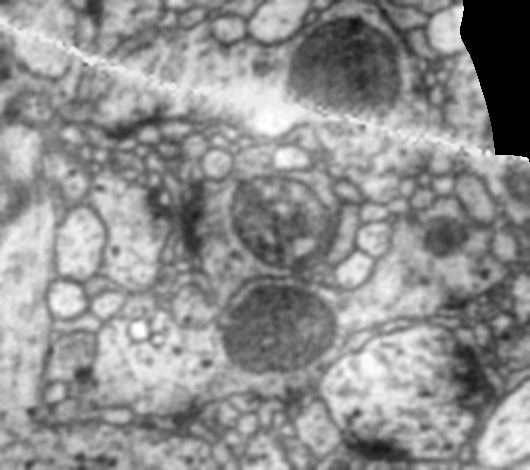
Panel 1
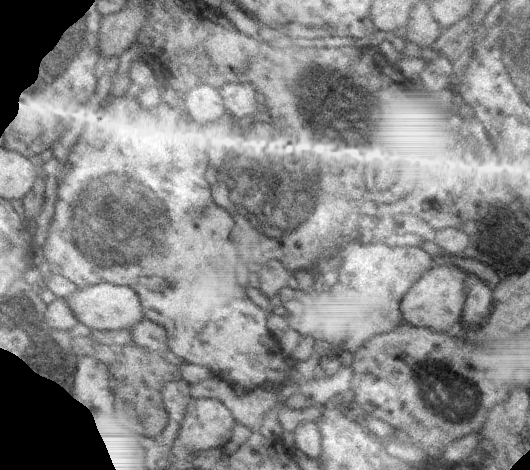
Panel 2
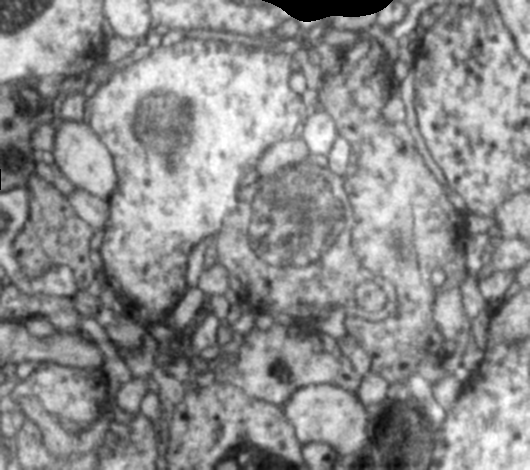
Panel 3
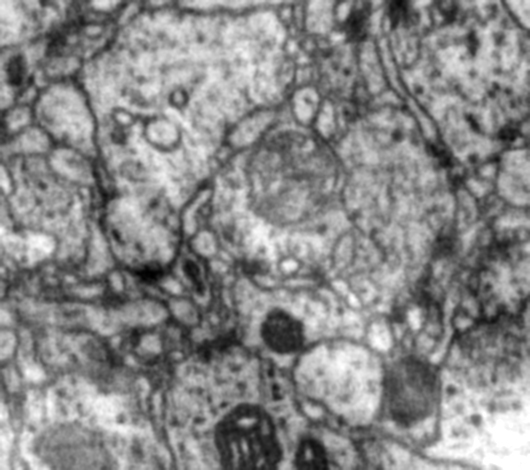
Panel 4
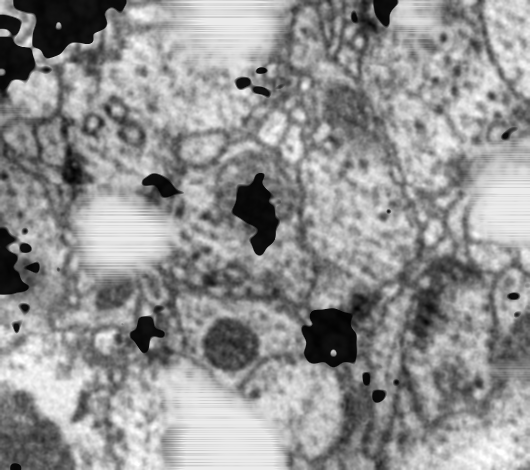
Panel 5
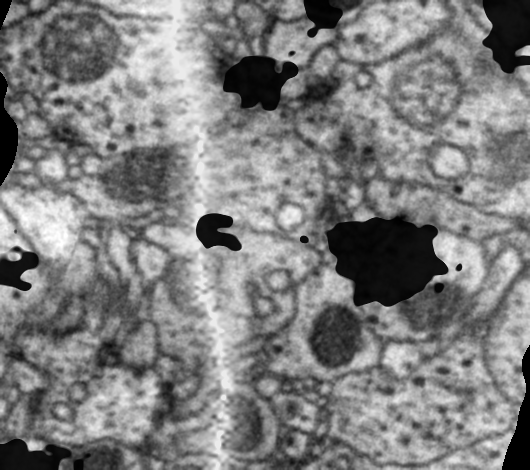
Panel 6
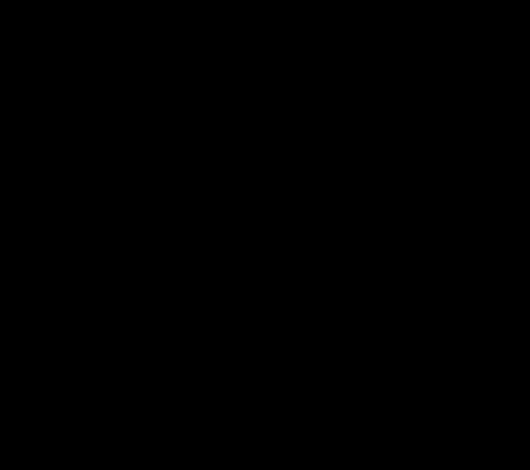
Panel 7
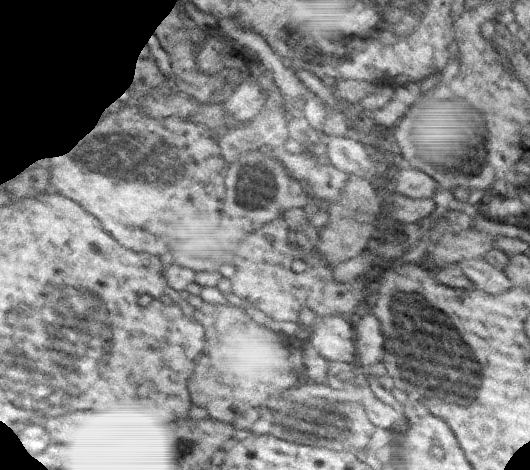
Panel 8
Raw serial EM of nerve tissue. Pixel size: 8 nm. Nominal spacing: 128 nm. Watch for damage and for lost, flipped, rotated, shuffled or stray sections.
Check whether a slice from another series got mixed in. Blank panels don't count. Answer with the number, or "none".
none

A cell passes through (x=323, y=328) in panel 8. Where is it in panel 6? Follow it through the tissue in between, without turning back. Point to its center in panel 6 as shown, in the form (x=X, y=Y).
(x=172, y=236)

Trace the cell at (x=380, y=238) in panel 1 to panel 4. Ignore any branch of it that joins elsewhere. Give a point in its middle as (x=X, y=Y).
(x=305, y=104)

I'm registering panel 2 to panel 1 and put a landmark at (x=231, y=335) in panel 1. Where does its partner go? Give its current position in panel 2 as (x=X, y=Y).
(x=373, y=137)

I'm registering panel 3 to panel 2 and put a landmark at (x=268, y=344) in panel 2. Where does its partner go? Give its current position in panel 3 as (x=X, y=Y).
(x=168, y=318)

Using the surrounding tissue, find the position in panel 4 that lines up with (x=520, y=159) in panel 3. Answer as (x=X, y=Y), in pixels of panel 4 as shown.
(x=509, y=106)

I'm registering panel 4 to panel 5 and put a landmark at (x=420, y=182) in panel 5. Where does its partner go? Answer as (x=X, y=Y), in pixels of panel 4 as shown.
(x=454, y=151)

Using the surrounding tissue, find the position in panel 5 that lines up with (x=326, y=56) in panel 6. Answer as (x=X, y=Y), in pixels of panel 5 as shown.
(x=495, y=256)

